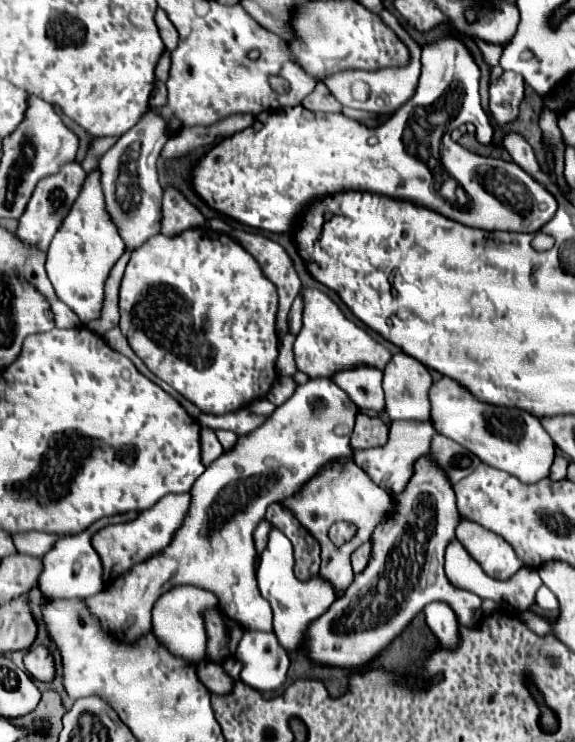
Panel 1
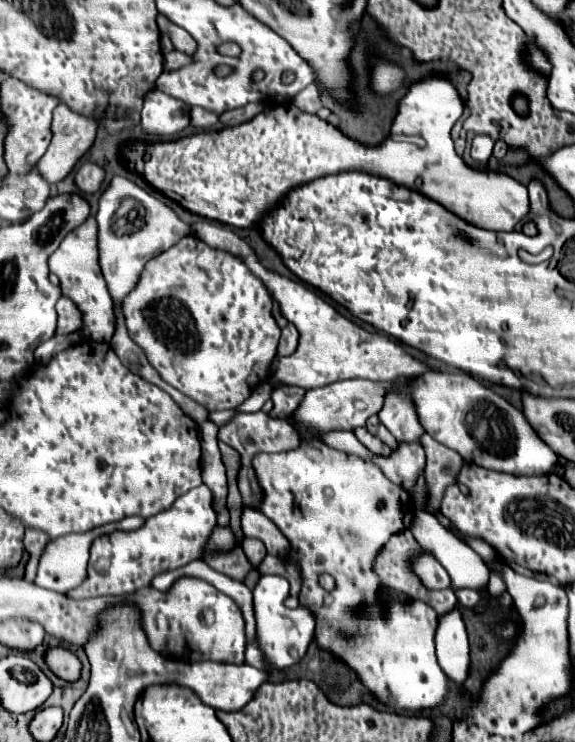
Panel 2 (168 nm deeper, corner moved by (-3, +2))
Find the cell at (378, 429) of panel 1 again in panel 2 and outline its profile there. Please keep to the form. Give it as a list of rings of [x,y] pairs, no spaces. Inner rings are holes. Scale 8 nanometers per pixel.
[[[357,427],[353,433],[355,433],[355,437],[357,437],[367,449],[371,449],[371,451],[375,451],[375,453],[387,453],[389,447],[387,447],[379,437],[371,435],[371,433],[367,431],[367,427]]]

